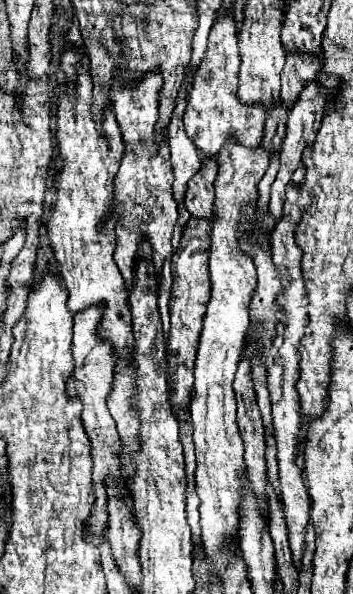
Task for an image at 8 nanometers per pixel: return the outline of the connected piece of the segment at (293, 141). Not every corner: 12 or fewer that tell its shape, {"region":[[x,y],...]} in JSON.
{"region":[[304,84],[288,112],[270,212],[282,216],[286,184],[312,146],[326,110],[322,86]]}

